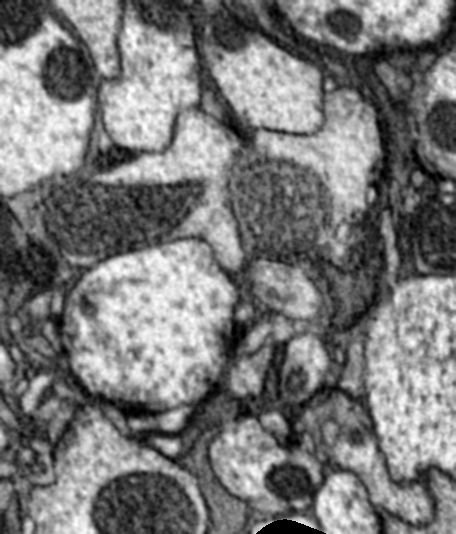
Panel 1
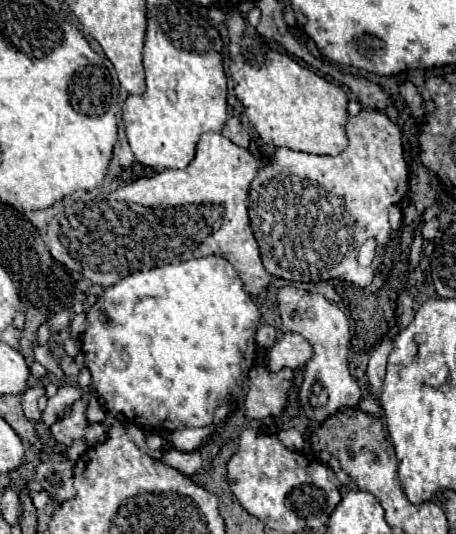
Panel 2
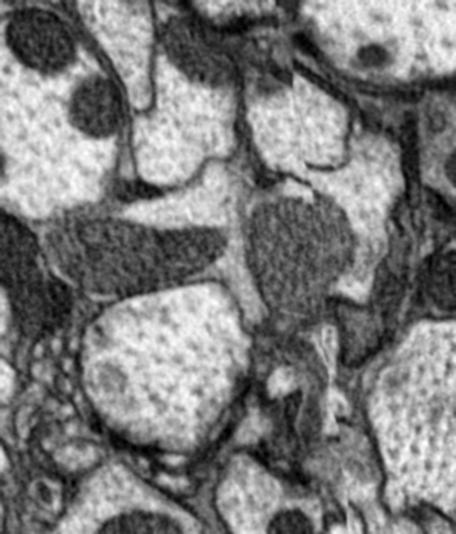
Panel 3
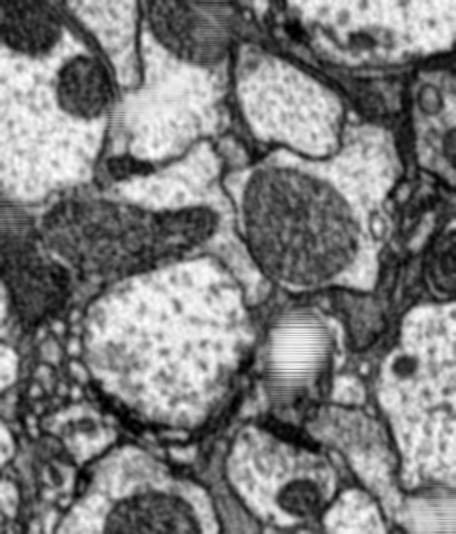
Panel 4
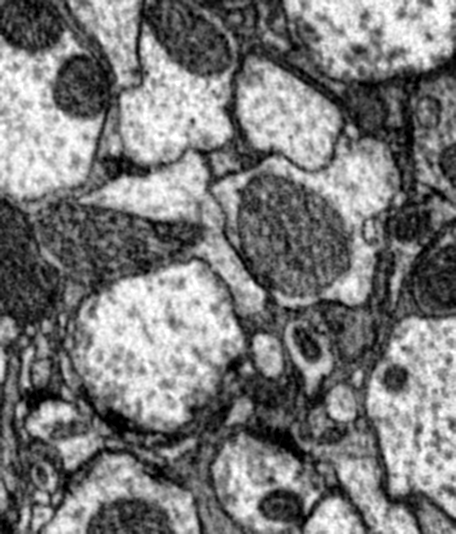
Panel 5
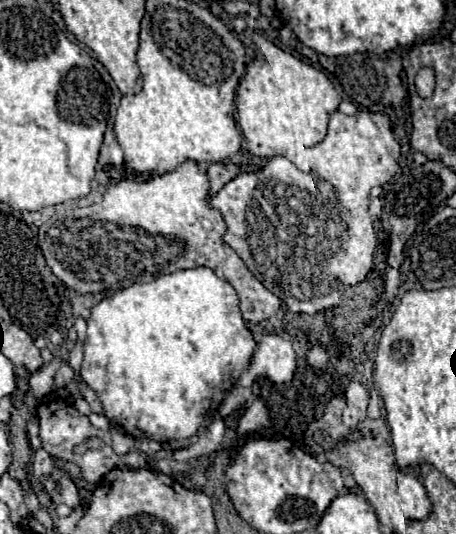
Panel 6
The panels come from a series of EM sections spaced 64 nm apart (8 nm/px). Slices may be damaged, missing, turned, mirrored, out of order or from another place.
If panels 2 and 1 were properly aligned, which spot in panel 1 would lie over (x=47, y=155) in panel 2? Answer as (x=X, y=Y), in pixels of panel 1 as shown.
(x=22, y=139)

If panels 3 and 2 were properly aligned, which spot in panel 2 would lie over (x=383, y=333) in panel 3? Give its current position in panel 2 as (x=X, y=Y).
(x=390, y=318)

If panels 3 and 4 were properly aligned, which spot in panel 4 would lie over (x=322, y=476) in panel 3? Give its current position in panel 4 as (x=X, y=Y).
(x=333, y=444)

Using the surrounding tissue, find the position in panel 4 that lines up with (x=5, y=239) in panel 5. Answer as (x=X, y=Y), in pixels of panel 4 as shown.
(x=10, y=240)

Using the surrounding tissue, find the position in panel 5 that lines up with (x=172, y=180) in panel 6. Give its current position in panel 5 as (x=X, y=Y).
(x=166, y=172)

